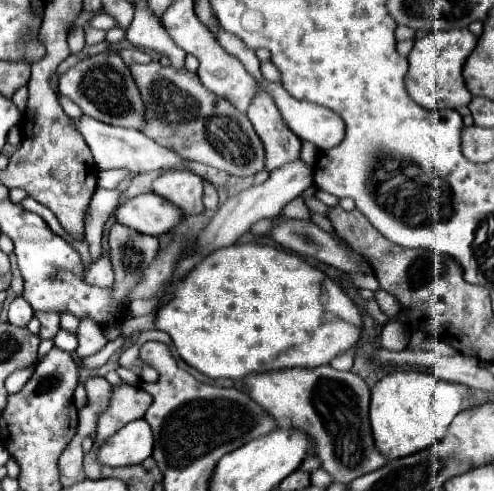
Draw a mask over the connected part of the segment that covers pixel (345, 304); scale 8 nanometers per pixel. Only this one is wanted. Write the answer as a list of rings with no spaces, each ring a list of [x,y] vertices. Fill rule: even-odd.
[[[233,244],[215,250],[185,276],[175,298],[157,312],[155,328],[167,332],[173,338],[177,354],[189,366],[201,370],[201,374],[241,382],[259,372],[329,364],[335,356],[359,344],[363,316],[337,282],[303,258],[273,246]]]

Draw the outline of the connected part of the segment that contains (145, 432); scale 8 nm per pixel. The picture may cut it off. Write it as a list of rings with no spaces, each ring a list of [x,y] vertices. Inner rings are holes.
[[[133,420],[117,434],[109,436],[97,450],[97,462],[105,466],[129,466],[139,464],[153,452],[151,428],[145,420]]]

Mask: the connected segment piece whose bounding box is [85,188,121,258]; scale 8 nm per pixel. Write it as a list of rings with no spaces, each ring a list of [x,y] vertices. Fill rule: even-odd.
[[[97,188],[93,198],[91,198],[91,218],[89,224],[85,228],[85,238],[91,244],[91,258],[97,258],[101,254],[101,234],[103,234],[103,226],[109,218],[109,214],[117,208],[121,198],[119,190],[105,190],[105,188]]]

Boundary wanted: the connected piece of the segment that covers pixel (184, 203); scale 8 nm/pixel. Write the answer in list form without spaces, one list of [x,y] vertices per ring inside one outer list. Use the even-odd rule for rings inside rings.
[[[167,170],[153,180],[153,192],[173,202],[185,216],[201,214],[203,206],[203,178],[189,170]]]

